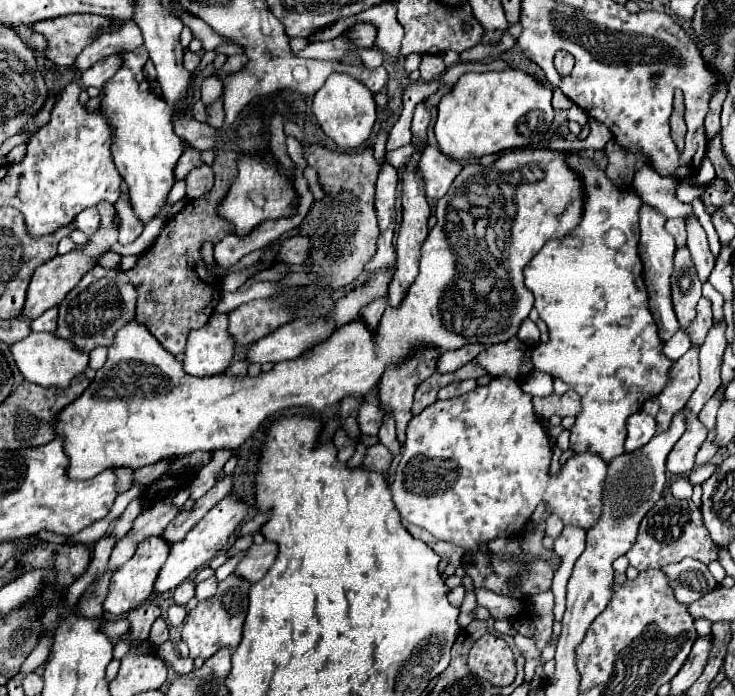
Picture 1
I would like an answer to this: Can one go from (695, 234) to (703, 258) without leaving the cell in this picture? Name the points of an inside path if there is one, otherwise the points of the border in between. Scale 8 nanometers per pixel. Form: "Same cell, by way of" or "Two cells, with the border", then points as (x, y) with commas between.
Same cell, by way of (701, 255)

